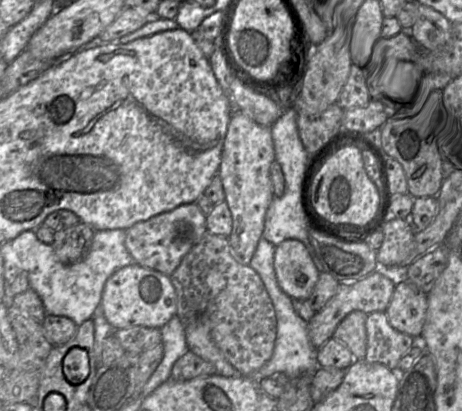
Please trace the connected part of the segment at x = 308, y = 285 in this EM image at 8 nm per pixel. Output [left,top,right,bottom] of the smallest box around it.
[273,239,319,299]

